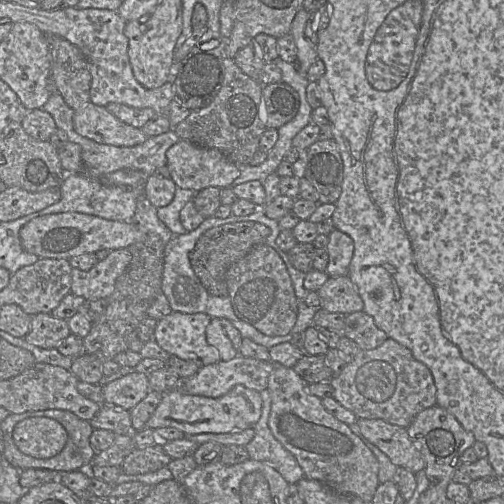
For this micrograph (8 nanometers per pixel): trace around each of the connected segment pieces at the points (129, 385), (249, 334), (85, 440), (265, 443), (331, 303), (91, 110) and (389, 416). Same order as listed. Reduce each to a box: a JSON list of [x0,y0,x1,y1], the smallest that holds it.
[[103,371,150,411],[162,208,317,349],[28,409,96,467],[245,389,304,484],[317,275,364,315],[73,101,148,147],[330,337,437,428]]

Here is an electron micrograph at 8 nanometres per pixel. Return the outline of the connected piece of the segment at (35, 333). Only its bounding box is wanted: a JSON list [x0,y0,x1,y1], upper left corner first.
[24,313,70,349]

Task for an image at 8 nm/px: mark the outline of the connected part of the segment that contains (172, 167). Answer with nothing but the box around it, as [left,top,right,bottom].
[166,139,240,192]

